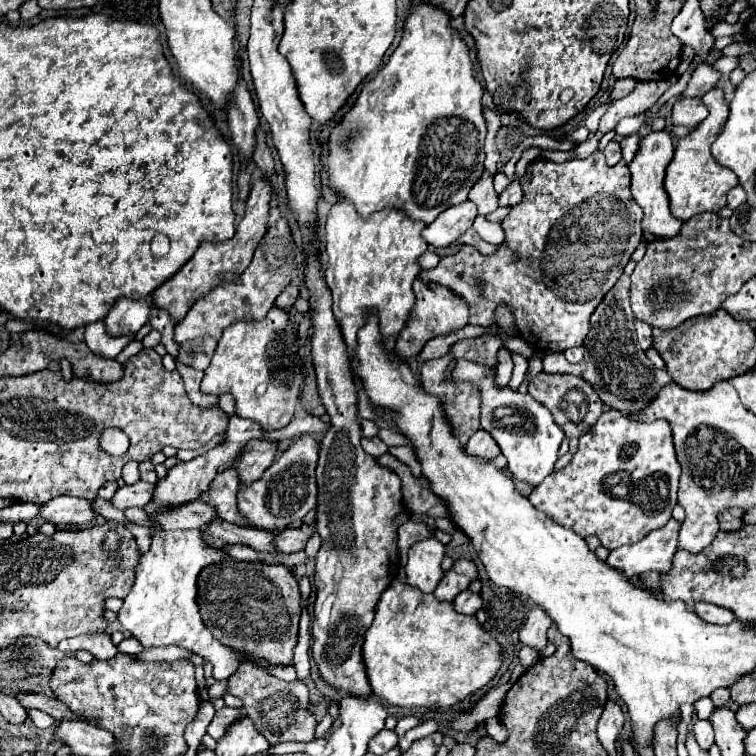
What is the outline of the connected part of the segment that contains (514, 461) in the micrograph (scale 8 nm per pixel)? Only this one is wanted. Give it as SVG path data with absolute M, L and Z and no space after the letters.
M459 358L451 374L453 374L453 382L465 382L479 390L481 428L487 430L499 444L503 456L507 458L509 472L519 480L539 486L543 478L547 478L553 472L553 464L559 458L557 456L559 444L565 438L563 430L555 424L549 408L537 402L531 394L521 394L519 390L511 390L511 388L497 388L495 366L485 366L467 358Z

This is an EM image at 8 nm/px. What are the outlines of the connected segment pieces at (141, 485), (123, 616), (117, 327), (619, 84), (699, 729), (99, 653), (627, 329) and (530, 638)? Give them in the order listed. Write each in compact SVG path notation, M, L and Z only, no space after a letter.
M139 480L133 486L123 486L115 492L115 496L109 500L117 510L127 510L127 508L145 508L145 504L153 498L155 486Z
M151 528L151 550L139 556L133 588L123 598L123 608L119 610L121 626L147 648L175 645L193 651L213 664L215 680L229 678L237 670L239 658L245 654L233 652L233 648L225 648L215 640L205 628L197 606L197 578L201 570L227 556L223 548L207 544L199 530L165 532L161 528Z
M117 300L117 304L105 316L105 330L109 336L129 336L135 334L151 314L149 302L133 302L133 300Z
M621 78L621 80L617 80L617 82L613 84L611 98L617 100L617 98L621 98L621 96L627 96L629 92L633 92L635 84L637 84L637 80L633 80L633 78Z
M697 720L697 722L693 724L693 732L695 732L697 744L699 744L703 750L709 750L711 744L715 744L715 740L713 740L715 732L713 732L713 726L711 726L709 720Z
M107 632L86 634L62 640L58 647L62 652L75 653L77 650L87 650L97 660L110 660L117 654L117 647L111 642Z
M623 274L621 280L605 294L591 316L591 330L585 338L585 358L579 364L569 364L567 372L585 378L607 408L623 414L637 414L657 398L671 378L665 370L655 368L645 352L637 348L637 334L633 328L635 314L629 308L629 286L631 280Z
M535 608L529 618L527 618L527 624L523 626L523 630L519 632L519 642L523 646L529 646L529 648L535 648L537 652L545 650L547 646L547 630L551 626L551 620L549 616L545 614L543 608Z

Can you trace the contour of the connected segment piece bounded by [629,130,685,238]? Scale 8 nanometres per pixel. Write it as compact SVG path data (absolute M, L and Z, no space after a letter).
M651 132L649 136L645 136L641 140L641 148L637 152L637 156L633 158L633 162L629 164L631 170L631 192L635 202L643 208L643 230L649 232L655 238L673 238L681 232L683 228L683 220L675 218L669 210L669 196L663 188L663 178L665 178L665 168L669 166L673 158L673 142L671 142L671 134L669 132Z

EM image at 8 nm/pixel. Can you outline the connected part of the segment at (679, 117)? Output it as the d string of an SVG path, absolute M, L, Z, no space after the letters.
M679 98L673 106L673 112L671 112L671 122L681 124L685 128L695 128L705 118L707 118L707 108L701 102L701 98L697 98L697 100Z

